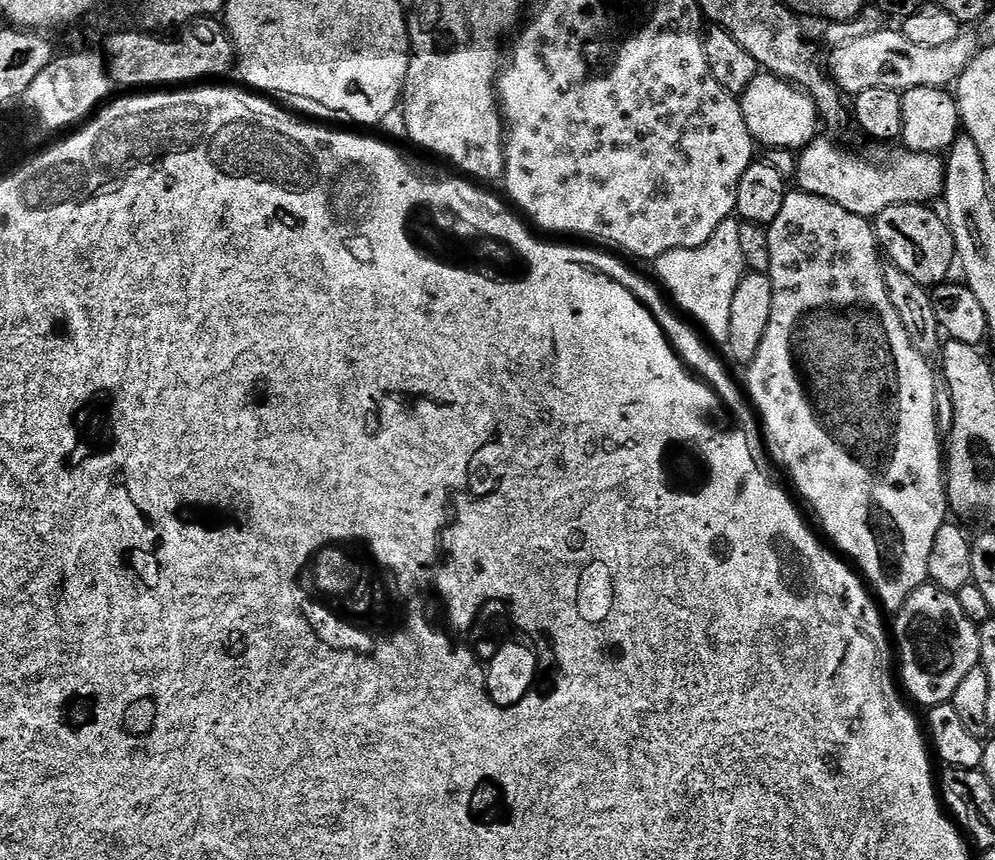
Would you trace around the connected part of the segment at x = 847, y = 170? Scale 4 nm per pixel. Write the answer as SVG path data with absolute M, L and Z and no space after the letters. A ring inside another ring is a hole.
M817 138L811 140L799 153L796 162L795 187L802 192L826 198L850 214L874 218L895 204L928 204L932 199L944 195L944 160L931 152L910 152L903 146L896 146L892 160L882 153L873 156L859 156L847 152L832 140Z

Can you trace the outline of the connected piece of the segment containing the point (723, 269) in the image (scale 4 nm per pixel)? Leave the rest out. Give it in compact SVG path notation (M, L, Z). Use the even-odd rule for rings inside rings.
M730 218L722 222L722 226L718 226L702 246L670 250L654 261L656 276L668 287L667 295L672 295L680 303L679 311L689 312L720 342L727 341L730 334L730 306L734 302L734 290L738 290L738 282L746 275L742 242L738 239L740 223L739 219Z

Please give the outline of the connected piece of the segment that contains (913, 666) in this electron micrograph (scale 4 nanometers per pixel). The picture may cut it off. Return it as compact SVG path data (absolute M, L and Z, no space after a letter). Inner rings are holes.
M931 582L918 586L918 590L906 598L900 611L895 613L894 620L894 644L898 649L898 672L902 677L903 691L909 697L912 695L918 703L924 704L925 709L949 703L962 678L966 678L966 674L979 665L978 625L966 618L962 606L958 606L956 595Z

